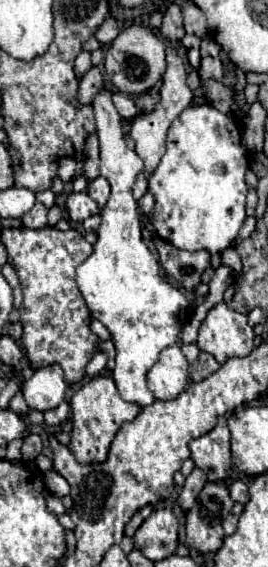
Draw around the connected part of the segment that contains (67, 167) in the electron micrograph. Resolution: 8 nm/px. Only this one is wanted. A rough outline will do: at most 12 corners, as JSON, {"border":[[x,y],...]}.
{"border":[[59,158],[57,174],[63,182],[75,176],[77,162]]}

